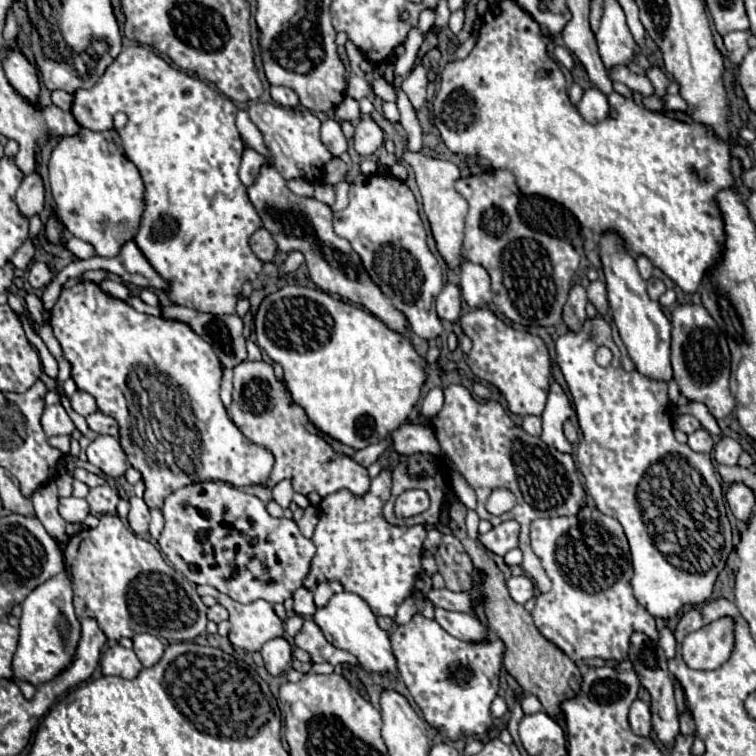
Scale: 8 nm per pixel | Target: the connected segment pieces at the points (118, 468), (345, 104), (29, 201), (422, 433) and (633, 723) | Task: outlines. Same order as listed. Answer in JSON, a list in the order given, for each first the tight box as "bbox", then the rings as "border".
[{"bbox":[86,435,128,479],"border":[[[100,435],[96,437],[88,449],[86,449],[88,461],[92,465],[96,465],[98,469],[102,469],[108,477],[118,479],[126,473],[128,469],[128,461],[126,461],[126,453],[120,447],[120,441],[110,437],[110,435]]]},{"bbox":[336,97,360,121],"border":[[[344,97],[344,101],[336,107],[336,119],[344,119],[344,121],[358,121],[360,119],[360,109],[358,109],[358,101],[352,97]]]},{"bbox":[16,171,44,217],"border":[[[38,171],[26,175],[16,193],[16,203],[20,205],[20,213],[32,217],[44,209],[44,181]]]},{"bbox":[390,423,436,455],"border":[[[404,423],[390,435],[390,449],[402,455],[414,453],[430,453],[436,455],[436,437],[432,437],[432,429],[424,429],[420,425]]]},{"bbox":[630,699,652,737],"border":[[[640,699],[632,703],[632,707],[630,707],[630,727],[640,737],[650,735],[652,725],[650,725],[650,707],[648,707],[648,703],[644,703]]]}]

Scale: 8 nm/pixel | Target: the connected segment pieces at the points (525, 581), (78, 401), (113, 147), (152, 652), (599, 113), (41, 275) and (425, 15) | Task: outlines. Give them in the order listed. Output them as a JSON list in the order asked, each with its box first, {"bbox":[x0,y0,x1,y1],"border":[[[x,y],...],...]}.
[{"bbox":[506,575,534,605],"border":[[[522,575],[522,577],[510,577],[506,581],[506,587],[510,591],[510,597],[516,603],[524,605],[530,597],[534,597],[534,585],[532,585],[532,581],[526,575]]]},{"bbox":[70,391,98,417],"border":[[[76,391],[76,393],[70,397],[70,405],[72,405],[72,409],[74,409],[76,413],[80,413],[82,417],[88,417],[88,415],[92,415],[92,413],[98,411],[94,397],[92,397],[90,393],[84,393],[84,391]]]},{"bbox":[48,129,146,257],"border":[[[82,129],[82,133],[76,137],[62,137],[48,161],[48,175],[58,217],[74,237],[90,243],[96,249],[96,255],[116,257],[122,245],[136,237],[146,205],[144,183],[138,169],[124,157],[122,141],[116,131],[96,133],[90,129]]]},{"bbox":[132,633,164,667],"border":[[[150,633],[134,635],[132,643],[134,643],[134,653],[138,655],[138,659],[144,667],[152,667],[154,663],[158,663],[164,653],[164,645],[158,641],[158,637],[154,637]]]},{"bbox":[578,89,610,123],"border":[[[586,89],[582,101],[578,103],[578,113],[588,121],[588,123],[600,123],[608,117],[610,107],[608,107],[608,97],[598,91],[598,89]]]},{"bbox":[28,261,56,289],"border":[[[38,261],[30,267],[30,273],[28,273],[28,281],[34,289],[46,287],[54,277],[56,277],[56,273],[52,271],[52,267],[48,267],[46,263],[38,263]]]},{"bbox":[418,11,435,34],"border":[[[422,11],[418,20],[418,29],[422,34],[426,34],[434,25],[435,12],[434,11]]]}]

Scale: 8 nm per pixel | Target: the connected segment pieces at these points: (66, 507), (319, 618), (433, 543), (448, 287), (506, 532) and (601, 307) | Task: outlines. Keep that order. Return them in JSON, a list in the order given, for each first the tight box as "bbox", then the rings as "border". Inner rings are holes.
[{"bbox":[58,497,90,523],"border":[[[78,497],[60,499],[58,511],[66,523],[82,523],[84,517],[90,513],[86,499],[78,499]]]},{"bbox":[312,591,396,673],"border":[[[346,591],[334,593],[324,607],[316,607],[312,621],[322,629],[324,637],[332,645],[352,653],[364,669],[376,671],[376,673],[396,669],[396,659],[392,657],[392,647],[390,647],[390,639],[386,631],[378,627],[374,613],[368,609],[368,605],[358,595],[346,593]]]},{"bbox":[423,529,442,553],"border":[[[436,529],[428,530],[426,539],[423,543],[425,553],[430,553],[434,548],[438,547],[442,538],[442,534]]]},{"bbox":[436,283,460,323],"border":[[[446,283],[444,289],[440,291],[438,299],[436,299],[436,309],[438,309],[438,317],[442,321],[450,321],[454,323],[460,317],[460,289],[454,283]]]},{"bbox":[478,521,520,557],"border":[[[504,521],[498,527],[494,527],[492,531],[480,535],[478,541],[488,551],[504,557],[510,549],[514,549],[518,545],[518,531],[520,531],[520,525],[516,525],[516,521]]]},{"bbox":[588,279,608,315],"border":[[[602,279],[592,281],[588,287],[588,301],[596,307],[598,315],[606,315],[608,313],[608,297],[606,297],[606,283]]]}]

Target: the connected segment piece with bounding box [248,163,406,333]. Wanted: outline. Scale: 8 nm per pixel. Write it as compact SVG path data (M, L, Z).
M266 163L264 169L260 169L260 177L248 189L248 197L250 197L252 205L256 207L256 211L260 213L260 217L264 221L264 229L268 229L270 235L274 237L278 249L284 253L300 251L306 257L308 273L310 273L310 279L316 283L316 287L320 287L322 291L326 291L330 295L338 295L346 301L362 305L372 315L376 315L380 321L384 321L390 329L400 331L400 333L404 331L404 327L406 327L404 315L396 313L396 309L392 309L392 303L388 301L388 297L384 297L384 293L380 293L380 287L372 285L372 279L368 277L368 273L364 273L364 267L360 265L360 257L356 257L356 253L352 251L348 241L340 239L334 233L332 209L326 203L322 203L314 197L304 199L304 197L294 195L286 187L286 181L280 177L280 173L276 173L276 169L272 169L270 163Z

